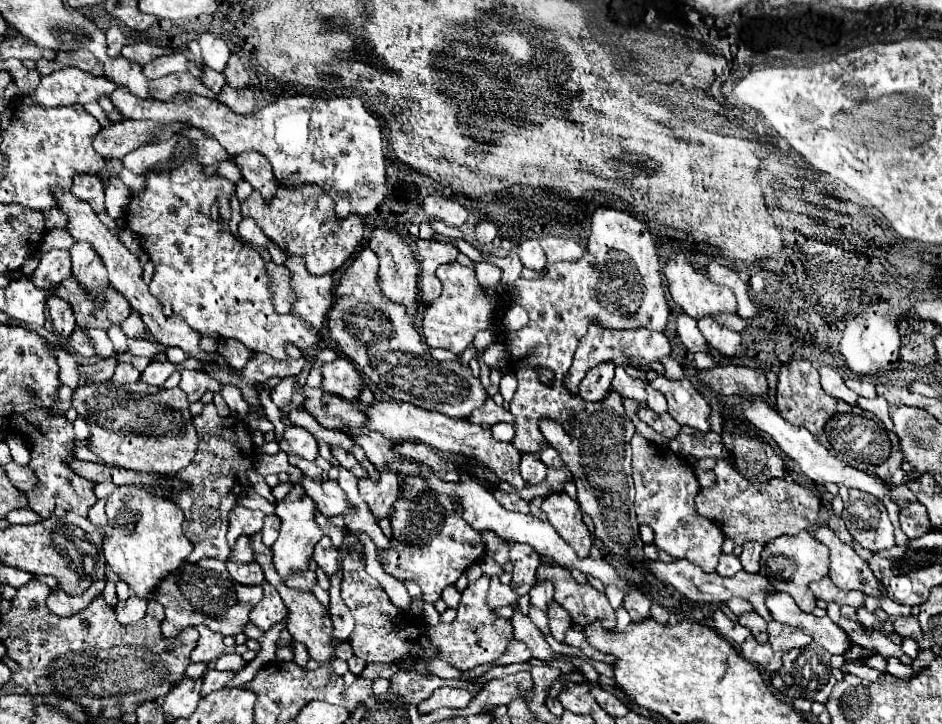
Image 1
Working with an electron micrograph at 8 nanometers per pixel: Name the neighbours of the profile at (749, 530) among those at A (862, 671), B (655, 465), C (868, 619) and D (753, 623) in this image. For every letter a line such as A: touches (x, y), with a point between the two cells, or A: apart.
A: apart
B: touches (706, 517)
C: apart
D: apart

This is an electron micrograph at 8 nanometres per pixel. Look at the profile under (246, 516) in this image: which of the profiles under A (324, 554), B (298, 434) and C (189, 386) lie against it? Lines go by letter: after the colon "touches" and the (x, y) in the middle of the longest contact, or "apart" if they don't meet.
A: apart
B: apart
C: apart

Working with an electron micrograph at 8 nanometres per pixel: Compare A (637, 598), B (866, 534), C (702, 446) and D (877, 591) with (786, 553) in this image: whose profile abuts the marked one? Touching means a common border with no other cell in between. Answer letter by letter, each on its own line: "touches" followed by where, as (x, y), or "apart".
A: apart
B: apart
C: apart
D: touches (826, 548)

